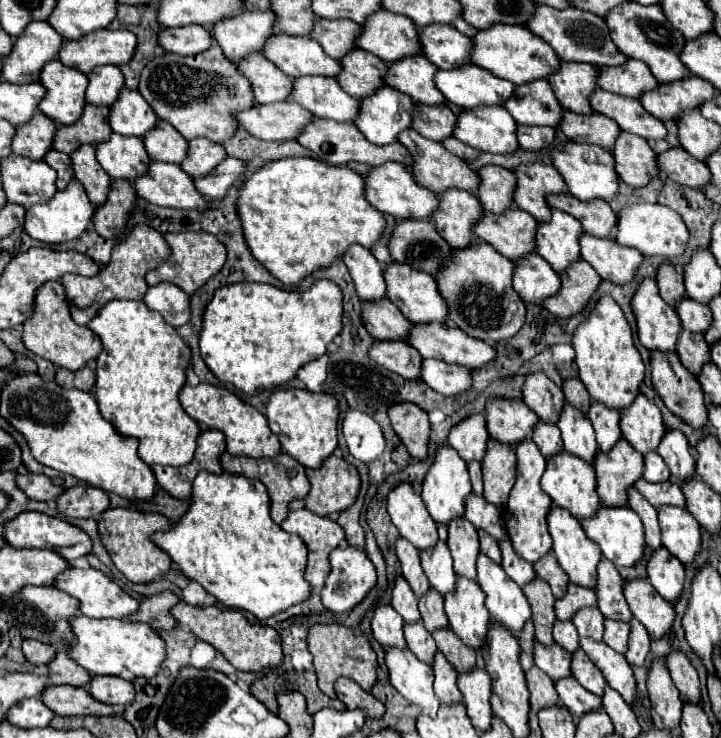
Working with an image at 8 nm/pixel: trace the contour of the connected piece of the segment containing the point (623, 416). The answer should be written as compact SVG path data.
M638 394L628 408L620 410L620 430L640 454L646 454L658 448L658 440L662 440L666 426L658 406L644 394Z

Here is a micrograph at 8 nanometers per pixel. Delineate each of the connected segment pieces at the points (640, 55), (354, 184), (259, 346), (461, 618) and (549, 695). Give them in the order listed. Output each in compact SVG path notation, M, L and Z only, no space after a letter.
M622 2L618 8L612 8L604 16L604 22L618 50L628 58L642 60L658 82L674 82L688 76L686 66L680 64L678 60L678 52L686 42L686 38L678 30L674 30L674 26L662 16L662 10L658 6L640 6L634 2Z
M310 156L280 158L260 166L244 180L236 214L250 254L286 286L298 284L318 268L342 258L350 244L370 248L384 232L384 218L362 196L364 178L348 166L330 166Z
M318 280L308 290L282 290L272 284L240 282L222 286L214 292L202 314L200 354L210 372L224 384L234 386L244 394L258 394L288 384L294 372L310 360L326 354L326 344L342 330L342 292L330 280Z
M456 576L456 586L444 596L444 612L450 630L468 646L480 650L486 642L490 614L484 606L482 590L474 580Z
M534 666L534 668L530 668L530 672L526 672L526 686L530 690L530 712L534 712L534 714L540 708L558 702L554 682L540 668Z

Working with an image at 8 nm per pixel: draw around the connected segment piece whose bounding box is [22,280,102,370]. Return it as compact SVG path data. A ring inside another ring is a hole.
M56 280L42 284L42 288L36 288L34 314L22 324L22 342L36 356L46 358L66 370L78 370L86 366L88 360L94 360L98 352L102 350L100 340L86 326L78 326L72 320L68 304L66 304L64 288Z

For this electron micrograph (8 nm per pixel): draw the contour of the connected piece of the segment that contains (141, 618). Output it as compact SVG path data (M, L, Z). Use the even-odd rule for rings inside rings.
M160 592L154 596L144 596L140 600L138 612L130 614L132 622L144 622L154 630L170 630L176 626L176 620L170 616L170 608L178 602L178 596L172 592Z

